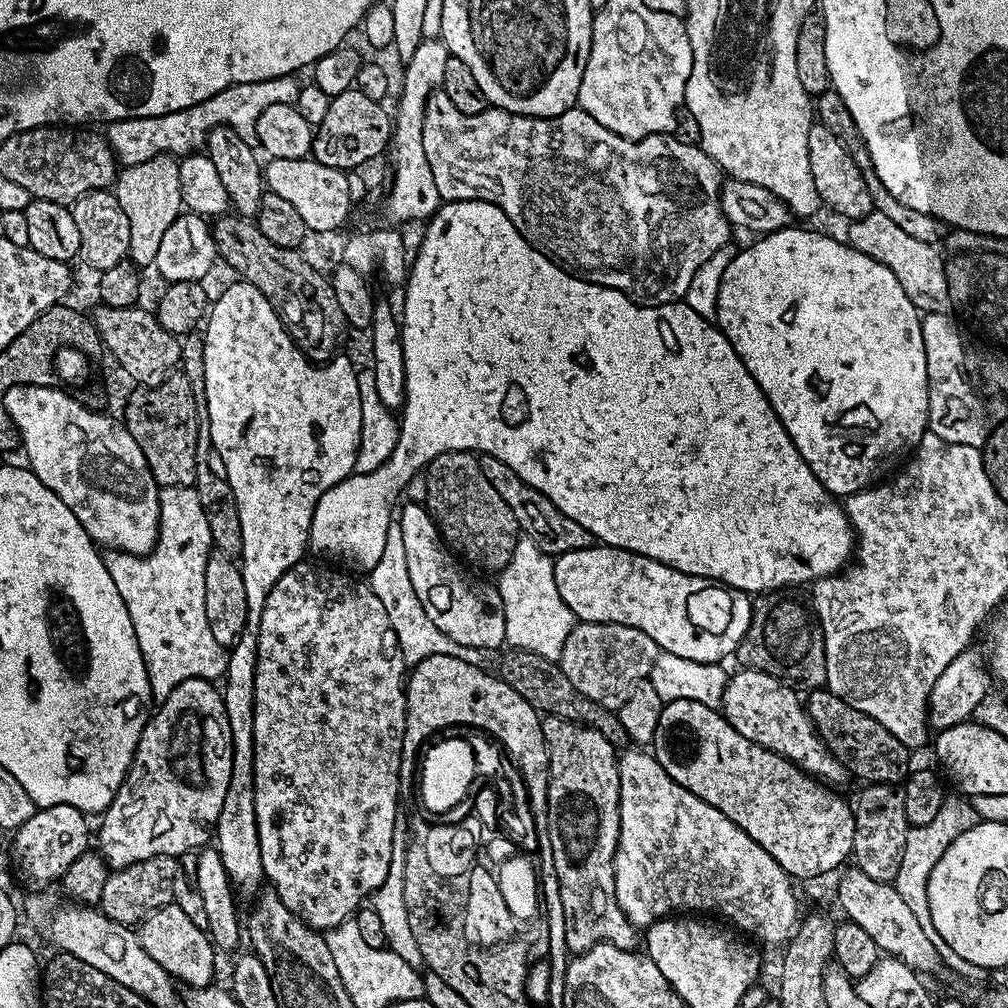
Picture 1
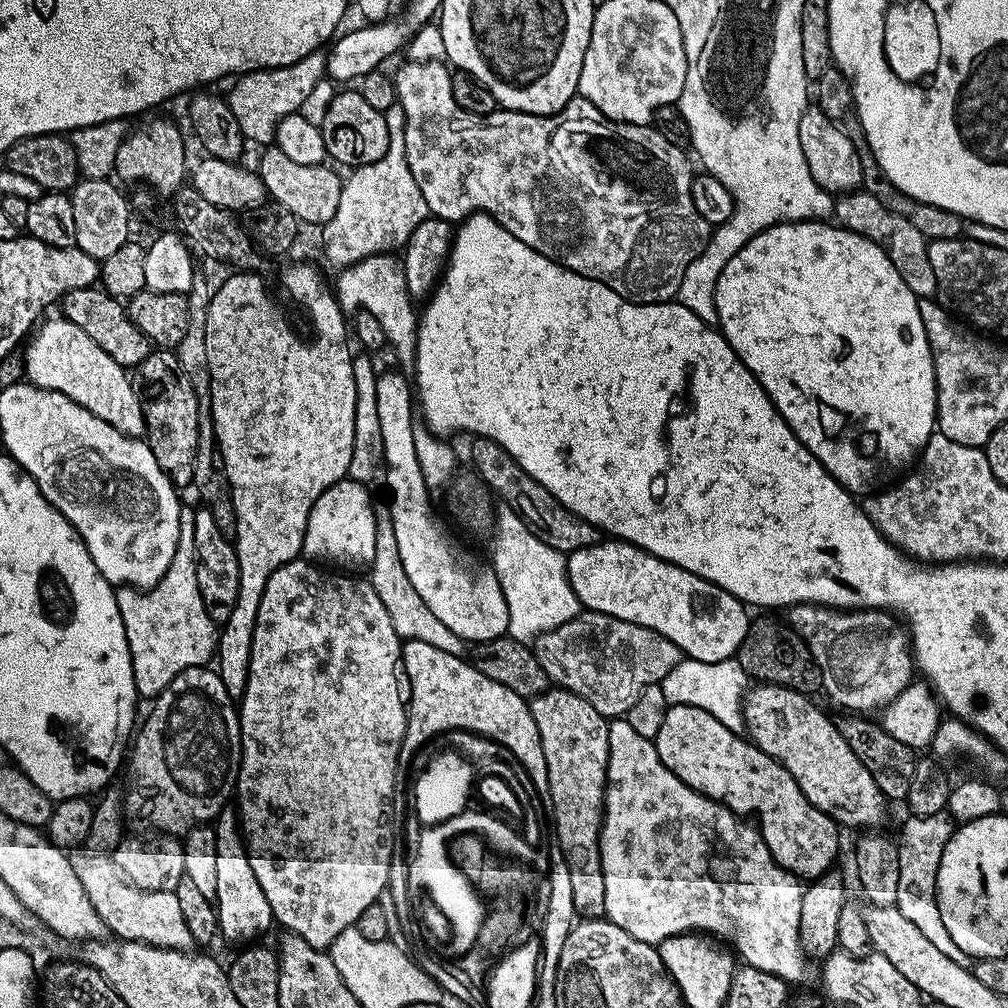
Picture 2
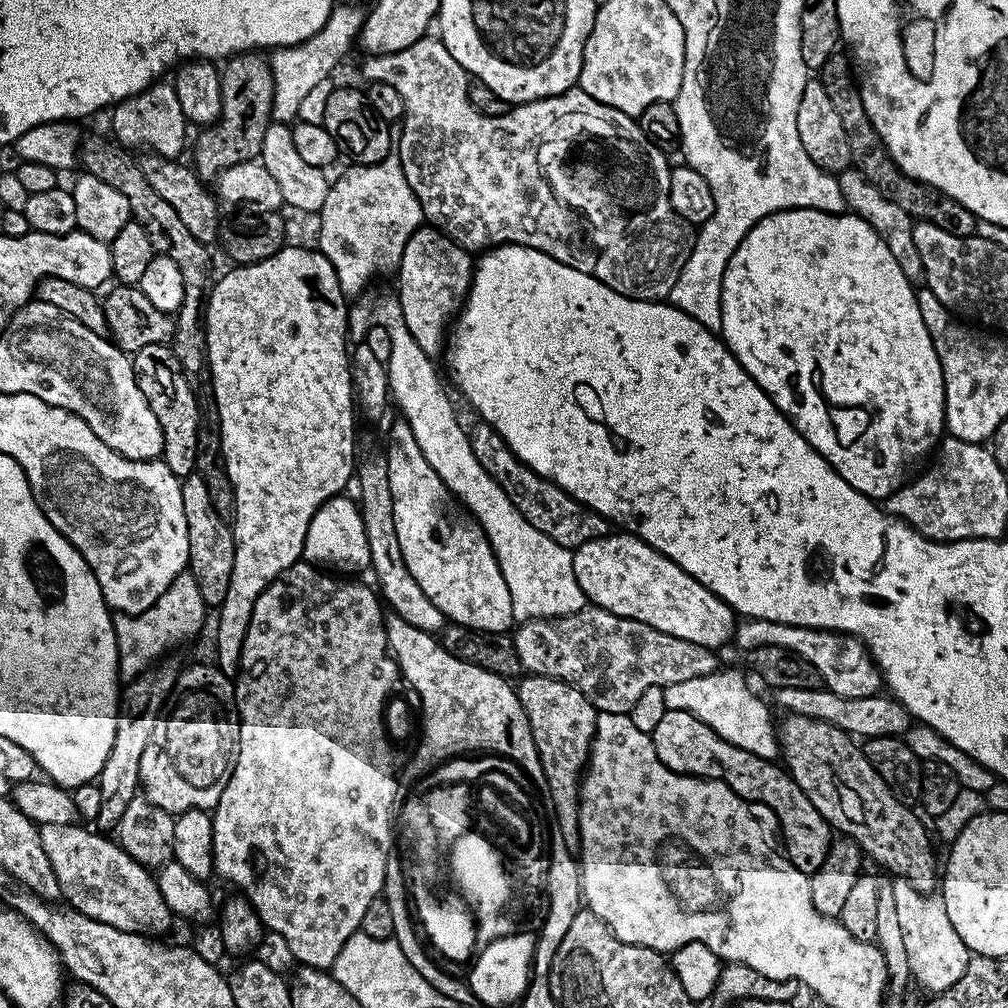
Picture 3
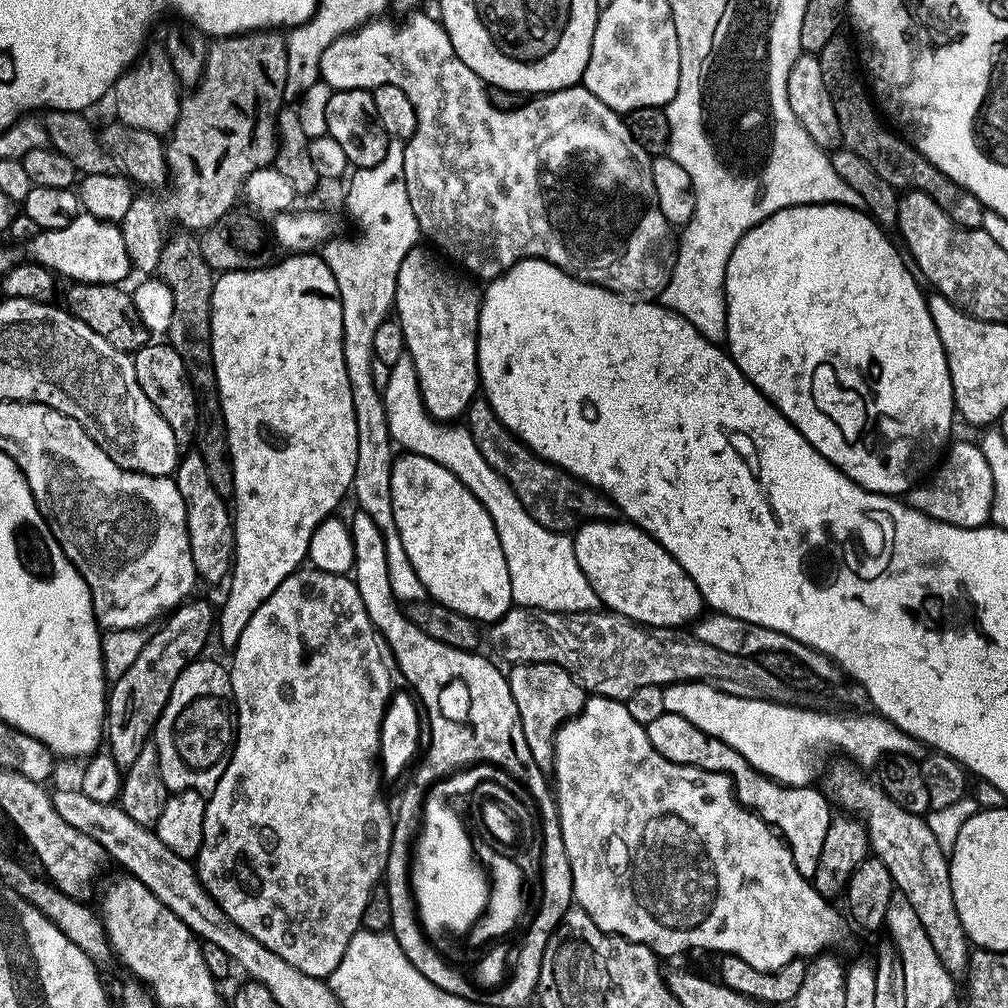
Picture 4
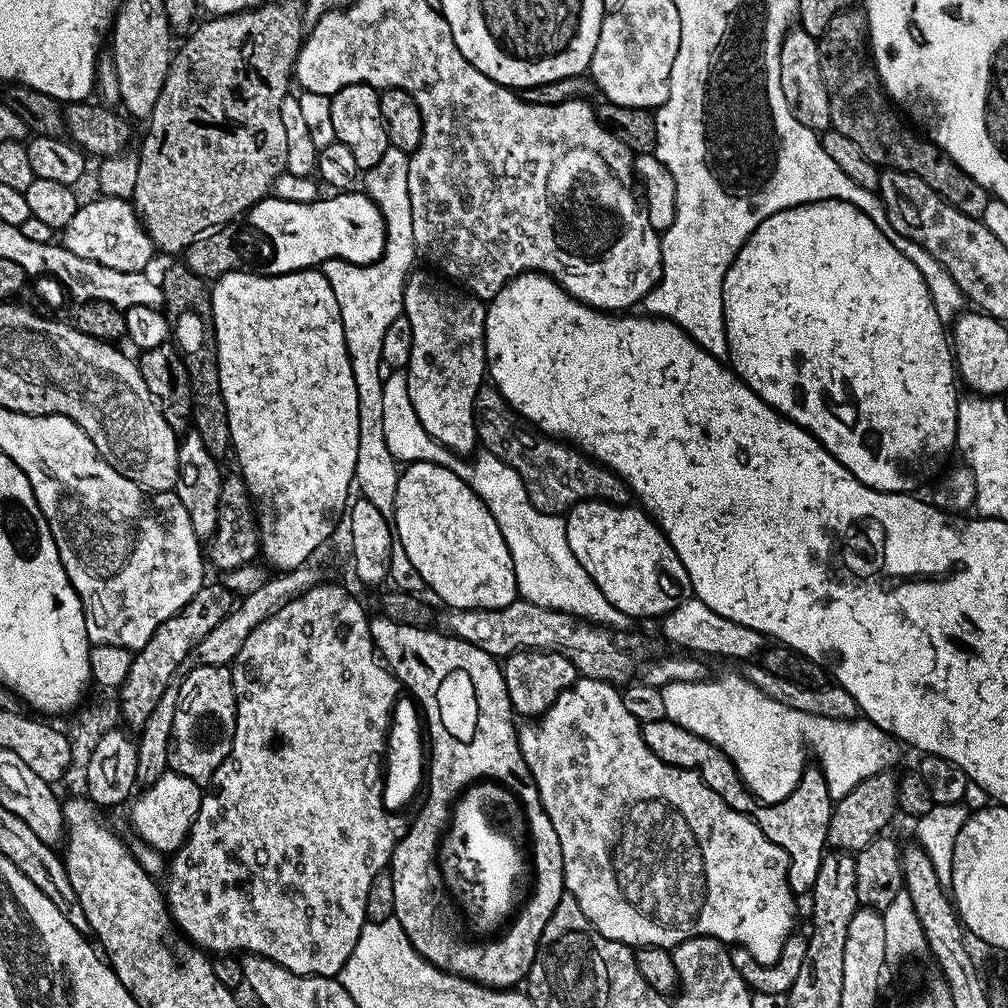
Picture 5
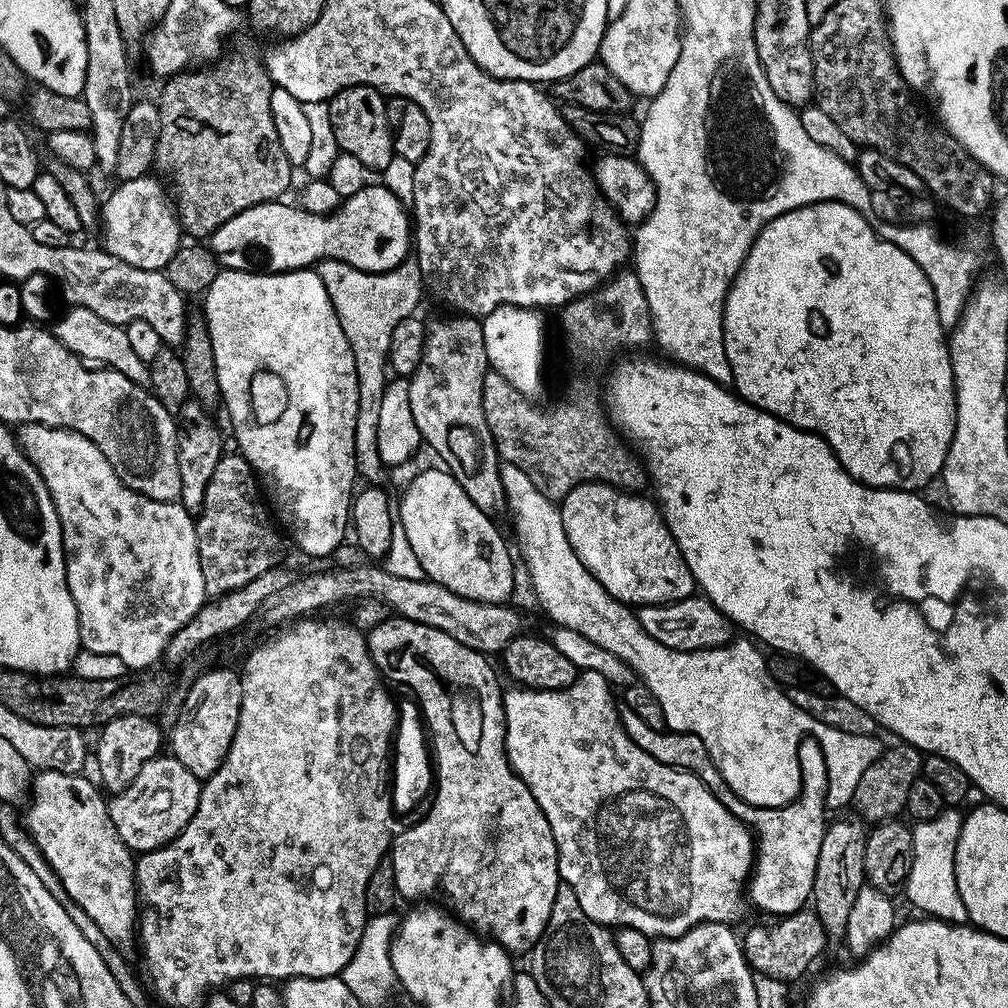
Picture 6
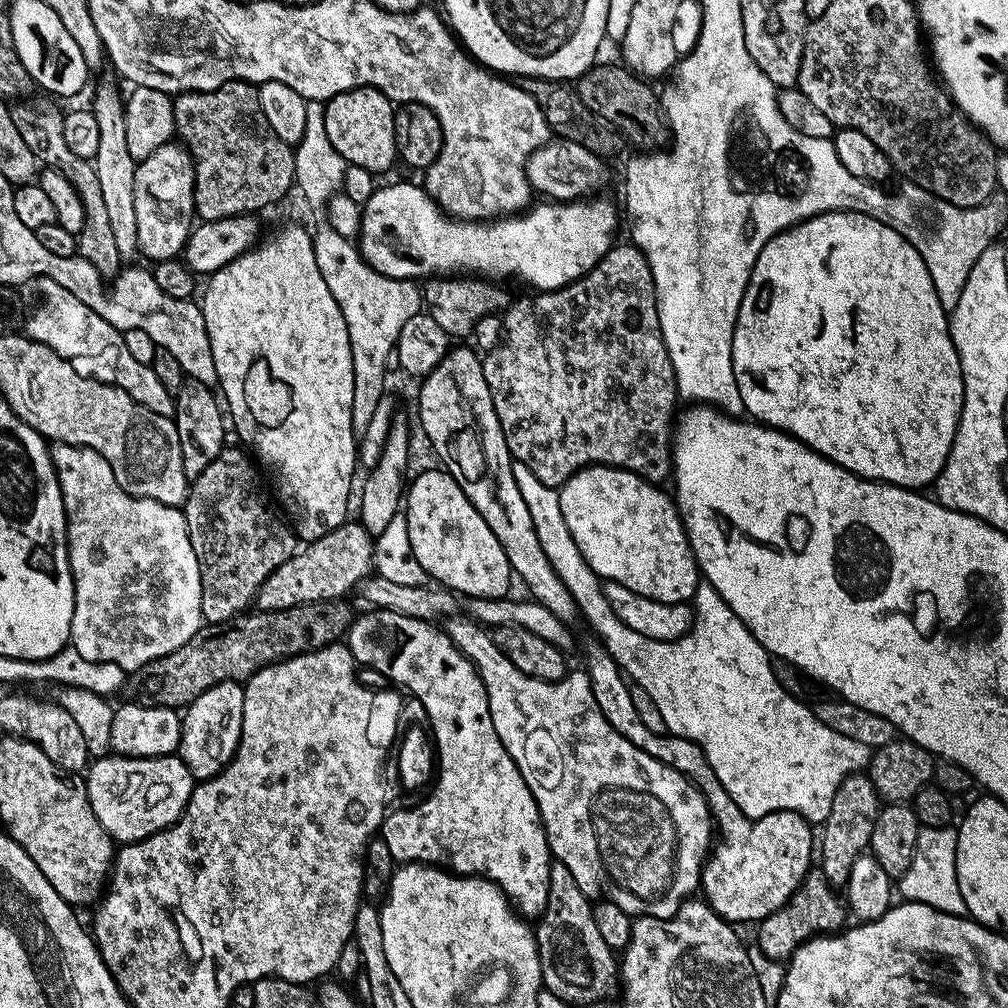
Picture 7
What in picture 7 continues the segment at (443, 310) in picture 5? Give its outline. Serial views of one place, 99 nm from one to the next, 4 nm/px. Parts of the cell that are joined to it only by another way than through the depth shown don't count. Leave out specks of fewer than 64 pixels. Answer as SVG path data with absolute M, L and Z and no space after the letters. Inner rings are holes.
M449 347L442 362L438 362L432 373L419 381L420 397L416 400L416 408L420 411L424 436L432 443L437 458L441 460L439 463L452 475L454 482L462 486L474 510L482 514L482 522L486 522L494 538L498 538L498 546L502 546L502 554L506 554L513 573L524 579L527 595L546 606L546 610L559 620L572 622L578 616L576 603L570 590L566 590L558 578L554 566L550 566L550 558L546 558L542 542L538 542L534 518L530 518L530 510L518 490L518 482L514 482L512 455L494 410L494 398L490 398L490 386L486 386L484 361L481 353L476 352Z

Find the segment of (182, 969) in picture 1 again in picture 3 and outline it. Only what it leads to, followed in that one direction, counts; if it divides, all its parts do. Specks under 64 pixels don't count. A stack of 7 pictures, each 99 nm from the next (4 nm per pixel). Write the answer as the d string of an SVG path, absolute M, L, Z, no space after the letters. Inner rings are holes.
M75 823L39 825L42 850L46 850L46 858L50 858L67 907L118 930L141 934L166 931L174 921L174 914L156 885L156 876L148 873L151 871L121 848L115 839L107 840L104 837L107 835L91 827L76 827Z

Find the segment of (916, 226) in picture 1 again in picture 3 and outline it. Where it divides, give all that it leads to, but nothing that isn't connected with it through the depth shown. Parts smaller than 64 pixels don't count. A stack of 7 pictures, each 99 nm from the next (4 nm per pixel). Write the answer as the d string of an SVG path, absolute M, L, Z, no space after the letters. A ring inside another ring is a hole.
M838 50L830 58L826 58L826 62L818 70L818 78L834 106L834 110L838 110L838 118L842 118L842 127L846 129L846 142L850 142L854 167L867 180L874 182L874 186L878 186L878 190L882 190L882 194L886 194L886 198L890 198L890 202L902 206L902 210L906 210L906 214L910 214L913 221L934 222L934 226L942 226L942 230L950 230L950 234L973 235L978 223L973 212L966 210L966 206L954 202L954 198L942 194L929 184L923 184L921 180L910 178L896 165L892 155L885 150L882 138L874 130L874 126L862 106L860 89L856 83L851 59L843 51Z

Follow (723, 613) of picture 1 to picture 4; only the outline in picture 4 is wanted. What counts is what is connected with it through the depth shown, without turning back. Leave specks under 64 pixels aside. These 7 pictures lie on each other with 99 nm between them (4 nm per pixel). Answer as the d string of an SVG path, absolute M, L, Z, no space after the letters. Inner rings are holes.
M590 520L588 523L581 524L579 528L575 529L572 536L572 545L574 546L574 558L578 558L578 566L582 566L582 574L586 574L586 582L590 582L594 594L600 599L601 605L609 612L617 612L626 618L637 620L639 624L648 624L651 628L680 628L681 626L691 625L705 611L706 605L702 594L698 590L698 586L694 586L690 574L686 574L686 570L682 570L682 566L654 537L643 532L635 524L610 520Z

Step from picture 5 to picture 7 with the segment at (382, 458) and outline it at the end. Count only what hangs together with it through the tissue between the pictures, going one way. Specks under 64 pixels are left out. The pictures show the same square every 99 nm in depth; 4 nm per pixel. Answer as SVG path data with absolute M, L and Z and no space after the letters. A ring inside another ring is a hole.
M320 244L320 257L316 261L322 278L326 278L326 286L330 286L330 294L334 294L334 302L338 302L338 310L342 310L342 318L346 318L354 362L354 406L350 406L350 414L352 428L361 437L366 434L366 426L370 426L378 402L386 395L384 371L388 360L390 364L393 359L402 325L422 311L422 292L413 281L383 276L368 264L364 268L352 268L352 264L340 268L336 256L324 256L324 244Z

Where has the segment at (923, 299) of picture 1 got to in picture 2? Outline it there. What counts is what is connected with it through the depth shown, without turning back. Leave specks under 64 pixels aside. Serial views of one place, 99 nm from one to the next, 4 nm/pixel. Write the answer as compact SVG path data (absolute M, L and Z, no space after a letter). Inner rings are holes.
M857 190L845 192L835 201L834 220L839 227L848 228L854 234L862 234L886 250L890 262L894 262L894 270L902 274L902 282L910 286L910 290L918 298L932 298L936 295L934 282L934 266L930 266L928 241L911 222L906 222L902 214L894 214L894 210L886 210L874 194Z

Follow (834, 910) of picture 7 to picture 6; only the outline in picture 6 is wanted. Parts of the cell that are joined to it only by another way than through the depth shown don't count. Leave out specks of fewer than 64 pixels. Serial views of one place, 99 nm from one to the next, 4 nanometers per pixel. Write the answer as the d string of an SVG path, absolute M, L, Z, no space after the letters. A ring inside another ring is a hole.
M811 910L781 916L773 924L776 924L773 928L752 928L748 933L743 933L744 957L748 959L753 973L793 982L823 954L830 938L816 913Z

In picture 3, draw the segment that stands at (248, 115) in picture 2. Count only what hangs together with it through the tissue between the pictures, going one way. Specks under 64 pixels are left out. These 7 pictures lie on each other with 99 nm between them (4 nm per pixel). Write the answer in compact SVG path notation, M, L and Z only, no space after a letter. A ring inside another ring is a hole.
M337 3L330 18L318 34L306 38L301 44L289 48L277 48L271 53L272 77L274 78L274 98L272 99L272 120L291 125L299 117L302 101L313 86L329 79L332 71L340 64L340 59L348 52L351 44L357 43L360 27L364 24L365 13L351 8L348 4Z

